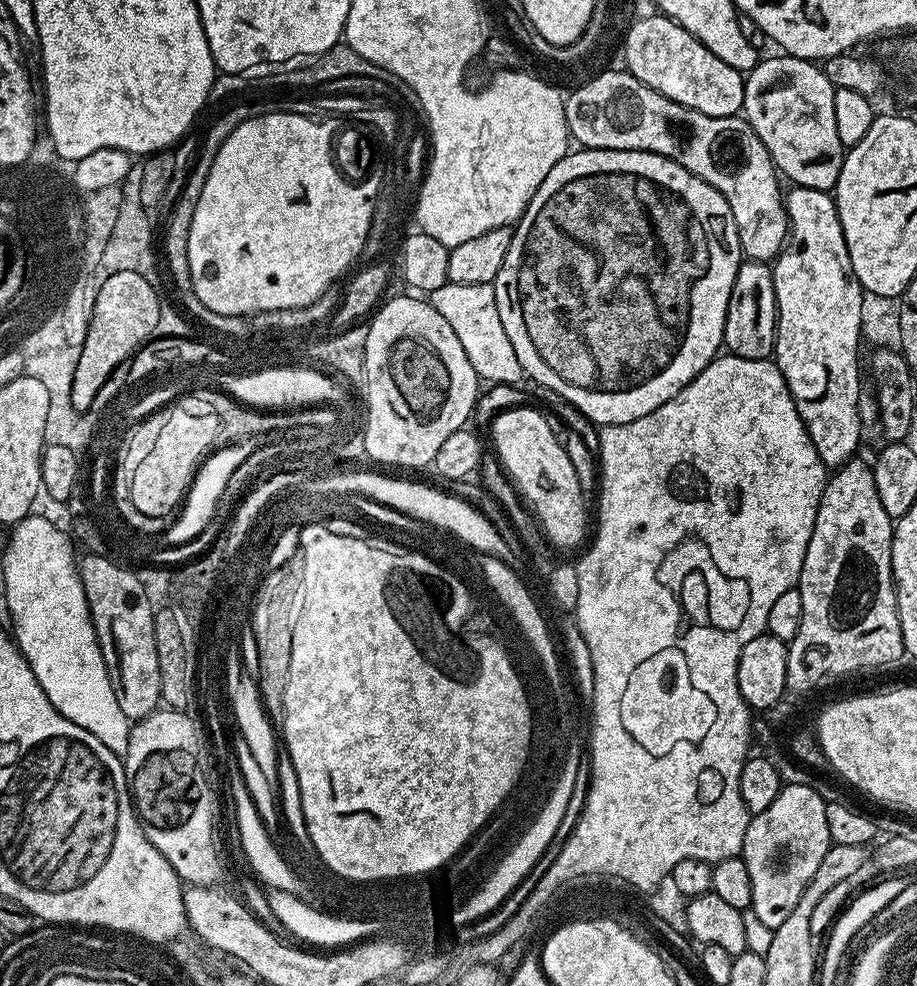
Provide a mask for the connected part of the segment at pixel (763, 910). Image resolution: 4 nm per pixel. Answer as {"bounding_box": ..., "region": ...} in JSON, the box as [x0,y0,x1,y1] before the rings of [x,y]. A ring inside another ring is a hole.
{"bounding_box":[742,784,832,930],"region":[[[789,784],[781,787],[778,798],[762,810],[762,814],[752,816],[748,821],[744,851],[742,858],[746,862],[746,870],[750,870],[750,887],[754,894],[751,915],[756,915],[756,920],[765,930],[782,926],[790,914],[794,914],[794,906],[798,906],[798,898],[814,878],[822,858],[826,858],[826,850],[832,847],[830,826],[826,826],[826,800],[815,792],[812,784]]]}

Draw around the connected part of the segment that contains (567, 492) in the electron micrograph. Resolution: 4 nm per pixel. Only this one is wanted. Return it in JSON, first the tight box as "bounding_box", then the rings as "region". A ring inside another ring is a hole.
{"bounding_box":[490,407,588,548],"region":[[[513,407],[495,417],[490,425],[492,444],[496,447],[494,452],[516,491],[530,505],[543,535],[560,548],[576,548],[583,542],[584,531],[588,528],[582,487],[567,454],[565,441],[550,430],[544,412],[530,407]]]}

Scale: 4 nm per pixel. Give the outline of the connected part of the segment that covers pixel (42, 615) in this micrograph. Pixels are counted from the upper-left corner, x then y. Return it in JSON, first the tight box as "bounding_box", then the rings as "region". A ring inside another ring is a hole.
{"bounding_box":[4,515,132,757],"region":[[[36,515],[25,516],[11,529],[12,537],[4,552],[4,596],[8,599],[8,612],[12,615],[15,642],[30,670],[34,670],[34,678],[42,686],[46,698],[50,698],[54,710],[70,718],[70,722],[82,726],[82,730],[90,730],[94,738],[110,746],[113,754],[123,757],[132,730],[126,714],[122,714],[122,706],[118,706],[118,698],[114,698],[114,686],[110,682],[100,643],[96,640],[92,616],[88,612],[77,557],[72,557],[72,544],[67,534],[59,532],[46,517]]]}

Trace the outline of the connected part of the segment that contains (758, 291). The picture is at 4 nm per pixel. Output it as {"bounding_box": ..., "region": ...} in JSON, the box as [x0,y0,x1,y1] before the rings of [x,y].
{"bounding_box":[723,259,776,360],"region":[[[745,259],[734,278],[734,290],[730,290],[730,306],[726,310],[723,347],[731,355],[751,360],[766,360],[776,350],[776,295],[771,267],[762,260]]]}

